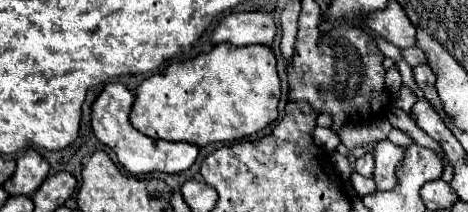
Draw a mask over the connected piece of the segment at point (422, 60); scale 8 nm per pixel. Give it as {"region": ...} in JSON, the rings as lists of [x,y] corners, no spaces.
{"region":[[[407,48],[407,50],[403,50],[403,54],[405,54],[405,60],[407,60],[411,66],[427,64],[427,58],[425,58],[425,54],[423,54],[419,48]]]}

